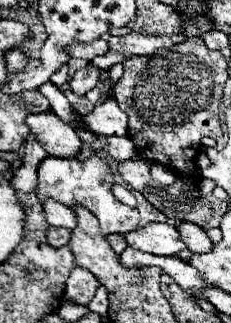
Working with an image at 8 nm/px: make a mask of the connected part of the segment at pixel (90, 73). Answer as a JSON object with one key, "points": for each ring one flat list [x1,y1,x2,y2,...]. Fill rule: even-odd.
{"points":[[91,64,85,66,85,68,81,68,81,70,77,70,75,76,73,76,73,80,71,80,71,90,73,90,75,94,85,96,91,88,97,86,99,74,101,74,101,70,99,70,99,68,93,68]]}

